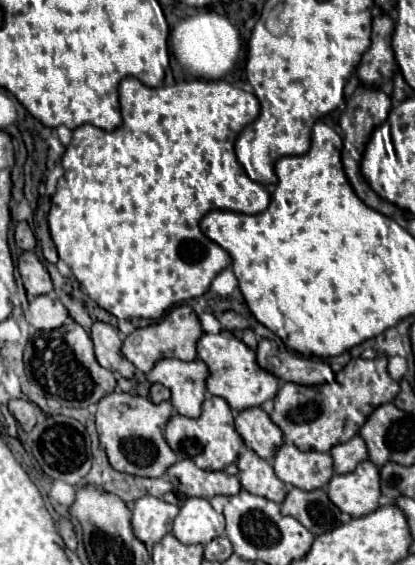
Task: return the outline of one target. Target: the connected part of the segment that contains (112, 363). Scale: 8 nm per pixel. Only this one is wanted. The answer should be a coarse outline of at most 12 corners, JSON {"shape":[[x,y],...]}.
{"shape":[[94,322],[90,338],[100,366],[124,378],[134,366],[120,352],[118,330]]}

